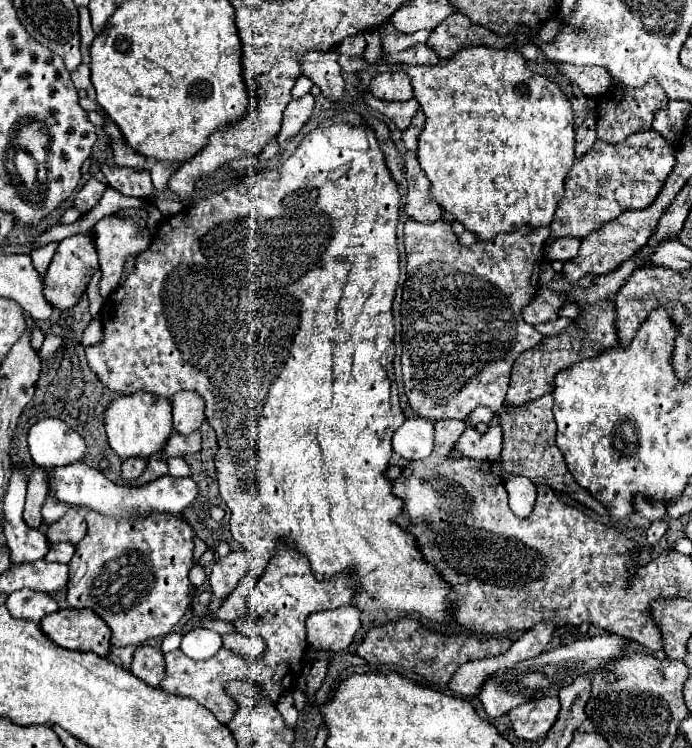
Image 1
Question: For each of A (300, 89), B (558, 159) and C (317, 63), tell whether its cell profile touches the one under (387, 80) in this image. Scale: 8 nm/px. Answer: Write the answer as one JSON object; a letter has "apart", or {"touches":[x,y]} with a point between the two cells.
{"A":"apart","B":{"touches":[411,81]},"C":"apart"}

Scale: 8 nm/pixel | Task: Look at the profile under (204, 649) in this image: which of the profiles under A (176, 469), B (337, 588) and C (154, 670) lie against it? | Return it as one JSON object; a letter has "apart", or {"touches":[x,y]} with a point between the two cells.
{"A":"apart","B":{"touches":[199,659]},"C":"apart"}

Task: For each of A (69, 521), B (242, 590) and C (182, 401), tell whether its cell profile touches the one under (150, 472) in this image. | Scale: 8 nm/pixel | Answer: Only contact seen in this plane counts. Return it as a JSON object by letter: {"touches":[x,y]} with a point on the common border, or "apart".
{"A":"apart","B":"apart","C":"apart"}

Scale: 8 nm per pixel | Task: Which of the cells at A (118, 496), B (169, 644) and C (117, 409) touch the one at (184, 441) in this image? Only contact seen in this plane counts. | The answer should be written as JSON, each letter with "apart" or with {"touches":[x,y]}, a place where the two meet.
{"A":"apart","B":"apart","C":{"touches":[166,441]}}

